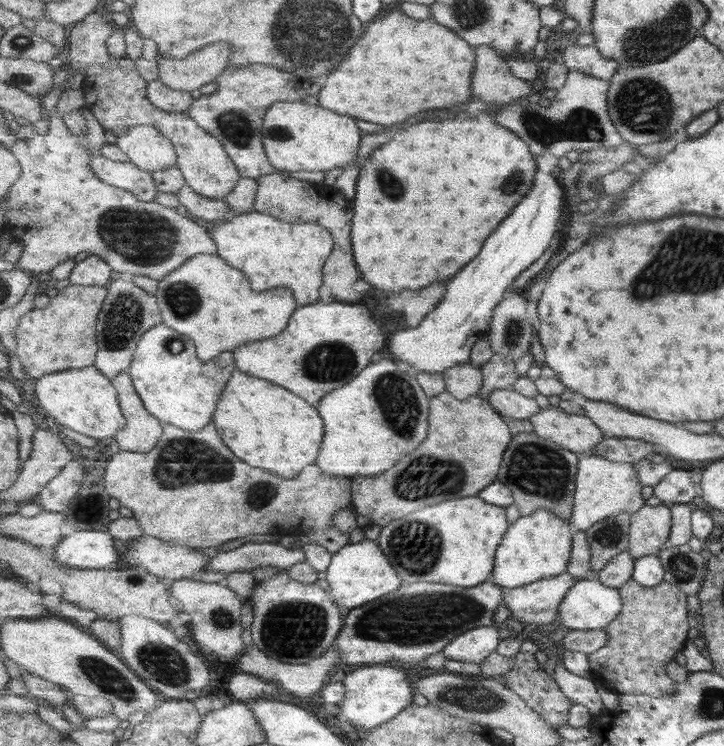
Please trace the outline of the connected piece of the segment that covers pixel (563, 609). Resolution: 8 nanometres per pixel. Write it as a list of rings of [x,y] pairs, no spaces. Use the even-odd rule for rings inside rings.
[[[594,577],[579,579],[570,589],[560,604],[560,617],[557,625],[569,627],[570,630],[595,630],[607,626],[619,614],[623,602],[618,589],[601,584]]]

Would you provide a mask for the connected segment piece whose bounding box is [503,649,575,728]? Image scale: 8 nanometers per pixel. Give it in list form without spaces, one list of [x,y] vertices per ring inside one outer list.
[[[520,649],[514,656],[515,667],[507,675],[503,675],[507,686],[512,688],[519,696],[525,699],[525,702],[534,708],[550,725],[559,728],[564,724],[568,724],[570,708],[575,705],[567,696],[563,695],[561,688],[551,675],[545,673],[543,666],[537,664],[535,656],[532,652],[525,652]]]

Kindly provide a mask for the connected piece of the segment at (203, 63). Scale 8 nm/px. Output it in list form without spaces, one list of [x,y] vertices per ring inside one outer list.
[[[225,42],[204,47],[201,52],[192,53],[183,60],[158,54],[158,79],[173,90],[193,92],[216,82],[216,78],[231,65],[233,54],[231,46]]]

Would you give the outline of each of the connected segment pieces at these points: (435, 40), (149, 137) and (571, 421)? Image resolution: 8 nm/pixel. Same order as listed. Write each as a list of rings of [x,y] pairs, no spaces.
[[[396,10],[381,17],[369,26],[365,36],[353,46],[349,60],[341,64],[331,74],[321,80],[322,89],[318,102],[323,108],[338,112],[354,119],[366,120],[383,126],[393,126],[405,122],[409,116],[415,116],[431,108],[453,108],[457,104],[467,104],[473,92],[472,76],[476,70],[475,49],[463,38],[439,24],[432,18],[415,20],[402,10]]]
[[[149,125],[131,127],[116,145],[129,155],[130,161],[147,172],[165,170],[178,164],[178,154],[172,140]]]
[[[559,406],[543,409],[529,421],[541,438],[551,439],[580,456],[589,454],[601,442],[600,429],[591,420],[583,415],[567,413]]]

